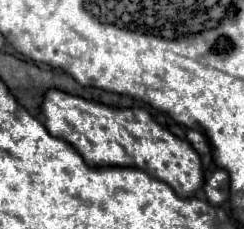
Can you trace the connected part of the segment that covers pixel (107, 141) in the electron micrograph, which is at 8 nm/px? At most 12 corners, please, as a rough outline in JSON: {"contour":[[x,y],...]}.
{"contour":[[50,88],[40,114],[90,166],[134,166],[194,196],[190,142],[144,108]]}

